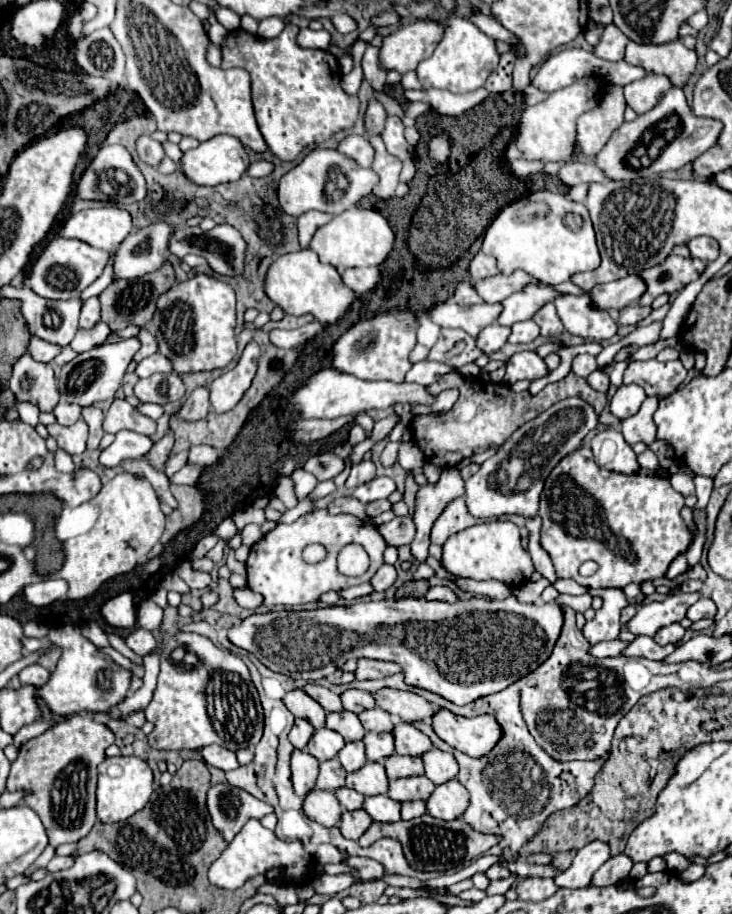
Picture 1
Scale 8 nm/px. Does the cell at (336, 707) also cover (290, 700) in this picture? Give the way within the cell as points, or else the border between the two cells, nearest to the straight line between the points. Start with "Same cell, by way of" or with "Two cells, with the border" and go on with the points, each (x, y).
Two cells, with the border (302, 688), (328, 714)

